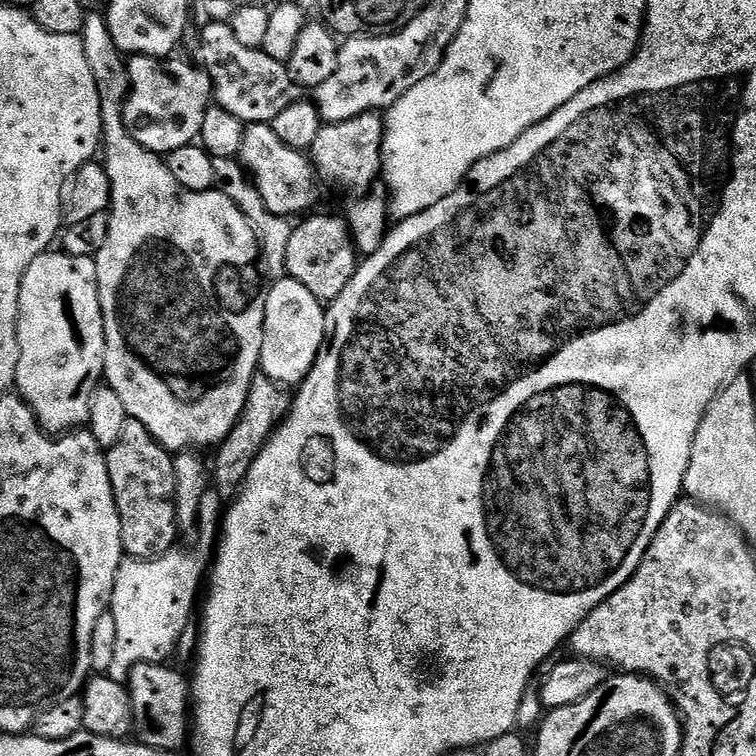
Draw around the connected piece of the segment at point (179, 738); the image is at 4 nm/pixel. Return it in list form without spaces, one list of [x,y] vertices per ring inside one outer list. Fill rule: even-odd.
[[[149,662],[139,664],[130,670],[126,687],[128,696],[132,700],[133,721],[152,720],[153,748],[162,751],[178,750],[186,744],[186,737],[190,732],[190,684],[176,668],[167,668],[164,662]]]

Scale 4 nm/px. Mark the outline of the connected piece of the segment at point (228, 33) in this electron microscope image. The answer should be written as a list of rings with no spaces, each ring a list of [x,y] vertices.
[[[208,20],[205,25],[200,32],[199,63],[212,79],[215,103],[222,110],[234,114],[234,118],[244,121],[245,125],[269,123],[268,104],[280,106],[285,103],[283,90],[272,88],[276,80],[277,61],[271,60],[261,49],[242,46],[231,23]]]

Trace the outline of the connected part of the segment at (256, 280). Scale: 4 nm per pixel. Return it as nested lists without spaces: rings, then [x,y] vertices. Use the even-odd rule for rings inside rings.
[[[92,14],[85,15],[84,28],[80,31],[79,37],[84,42],[84,49],[86,50],[86,60],[90,62],[90,68],[94,74],[94,80],[98,86],[98,98],[102,106],[102,122],[104,123],[104,134],[102,137],[102,152],[105,156],[102,157],[102,163],[106,174],[110,178],[110,186],[112,187],[112,203],[107,211],[108,221],[110,222],[110,230],[106,230],[106,243],[102,245],[102,250],[98,250],[98,254],[94,257],[96,261],[96,269],[98,270],[98,294],[102,302],[102,318],[104,319],[104,329],[106,330],[106,358],[104,359],[104,380],[107,387],[114,390],[114,394],[118,394],[118,398],[122,398],[122,406],[126,406],[129,417],[131,419],[142,422],[142,426],[146,426],[146,430],[150,430],[150,434],[160,443],[165,450],[173,454],[179,454],[185,450],[201,450],[200,448],[211,449],[213,446],[218,446],[230,434],[230,430],[234,430],[234,426],[238,422],[238,418],[242,414],[242,410],[246,404],[246,394],[250,390],[250,382],[258,374],[260,368],[260,355],[262,354],[263,342],[263,324],[264,324],[264,301],[266,295],[266,283],[260,277],[262,275],[261,264],[261,250],[260,245],[257,244],[254,236],[254,230],[251,229],[251,222],[243,216],[242,210],[238,208],[225,194],[215,190],[211,192],[191,192],[182,186],[178,186],[178,182],[174,178],[174,174],[170,174],[167,163],[157,153],[146,150],[141,144],[130,135],[124,125],[124,103],[128,101],[128,66],[126,63],[125,53],[118,50],[118,46],[114,42],[114,38],[110,36],[110,26],[107,19],[103,15],[92,16]]]

